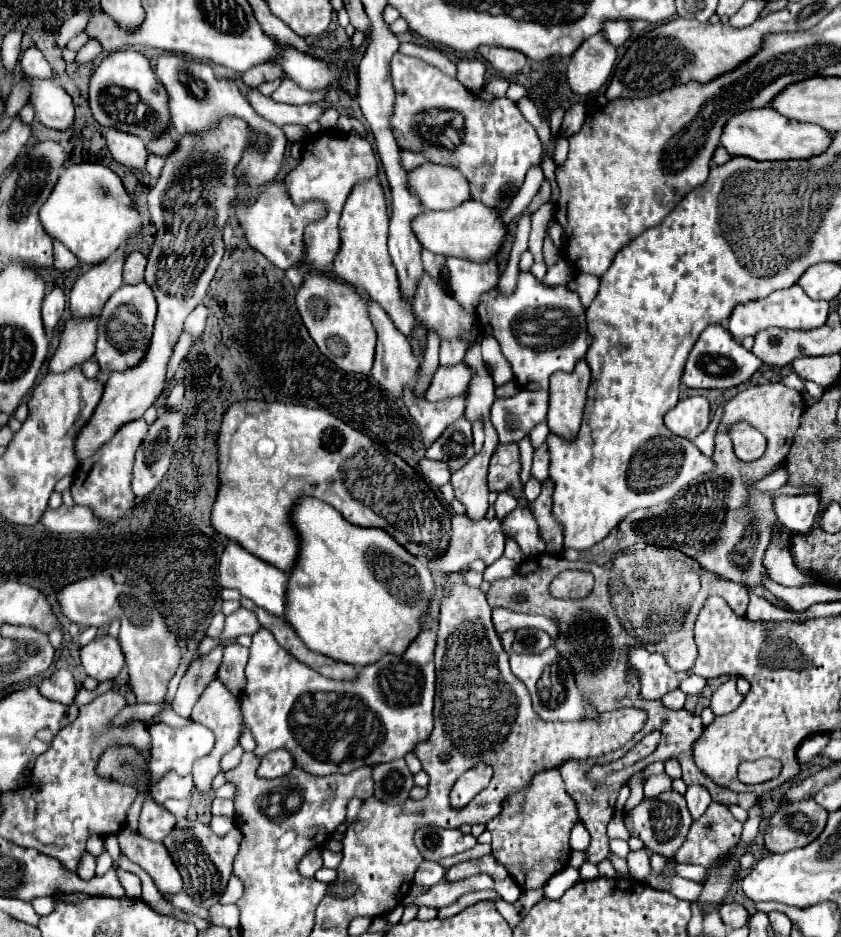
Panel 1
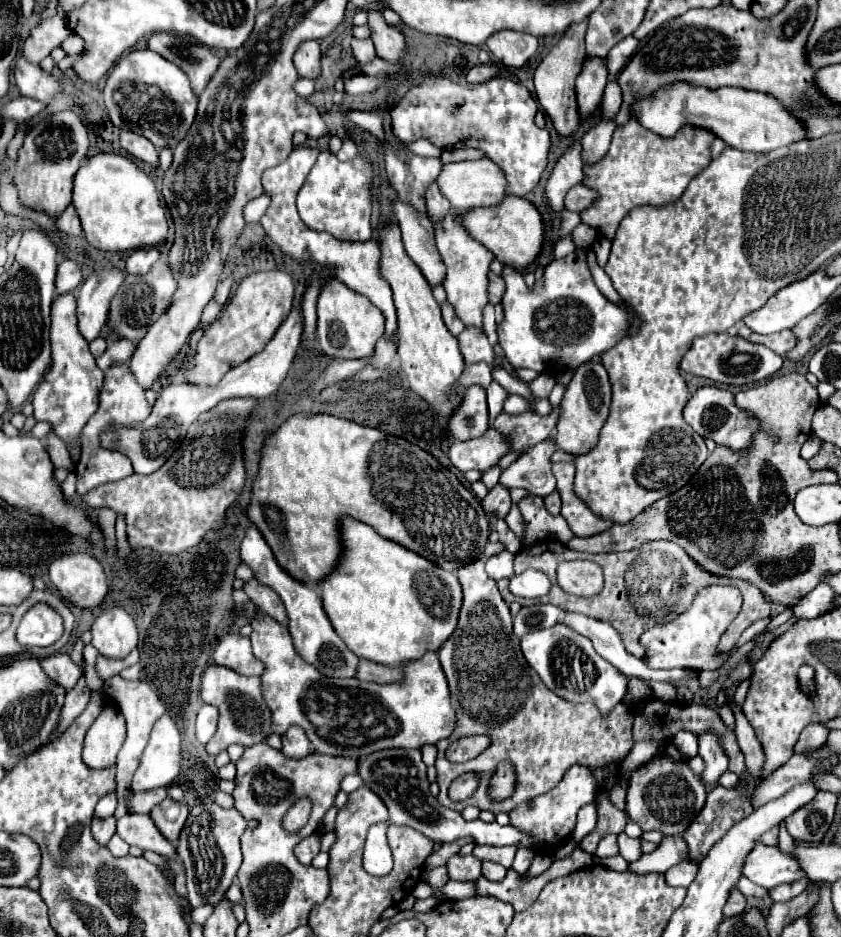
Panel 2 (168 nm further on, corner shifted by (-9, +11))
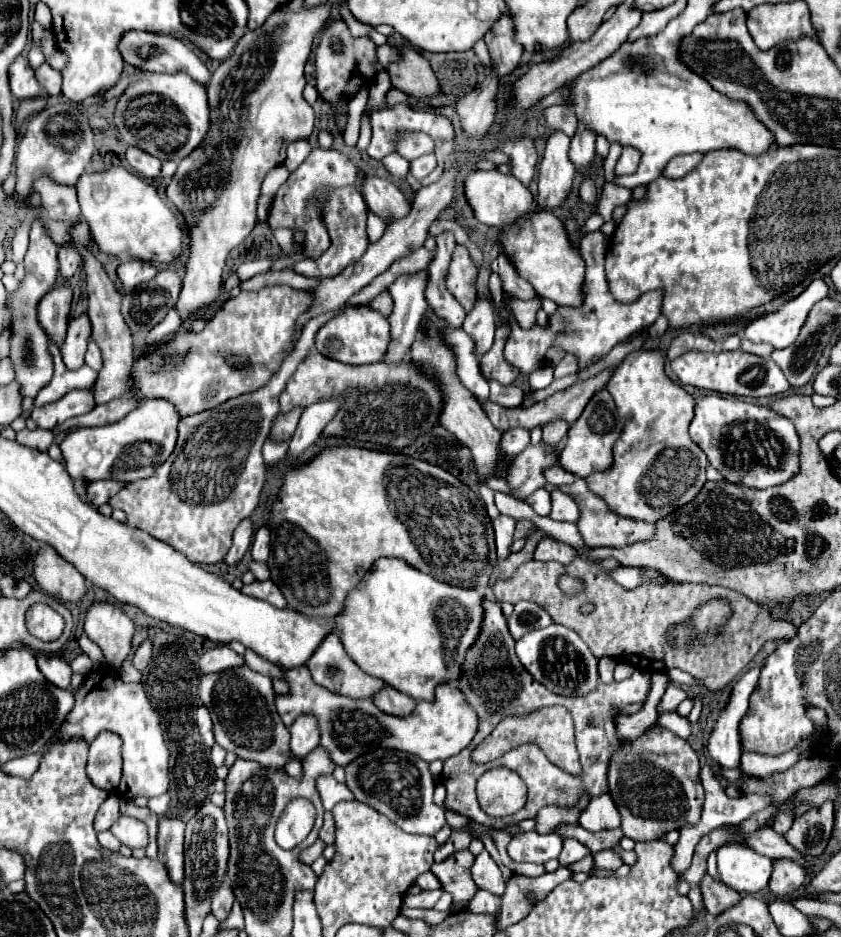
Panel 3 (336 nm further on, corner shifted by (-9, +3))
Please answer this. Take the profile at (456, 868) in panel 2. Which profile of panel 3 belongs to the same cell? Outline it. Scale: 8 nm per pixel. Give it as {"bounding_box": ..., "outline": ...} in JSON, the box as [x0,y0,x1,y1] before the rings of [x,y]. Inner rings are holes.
{"bounding_box":[430,849,476,903],"outline":[[[464,849],[450,855],[442,863],[434,863],[430,869],[438,877],[442,889],[454,895],[454,903],[468,903],[476,893],[476,885],[470,879],[472,863],[474,855]]]}

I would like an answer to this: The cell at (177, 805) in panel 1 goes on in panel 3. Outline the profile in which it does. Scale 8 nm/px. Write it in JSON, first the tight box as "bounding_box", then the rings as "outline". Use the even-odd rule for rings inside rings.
{"bounding_box":[148,795,170,817],"outline":[[[160,795],[160,797],[148,801],[148,809],[150,809],[152,813],[156,813],[158,817],[162,817],[162,815],[168,811],[168,803],[170,803],[170,797],[168,797],[168,795]]]}

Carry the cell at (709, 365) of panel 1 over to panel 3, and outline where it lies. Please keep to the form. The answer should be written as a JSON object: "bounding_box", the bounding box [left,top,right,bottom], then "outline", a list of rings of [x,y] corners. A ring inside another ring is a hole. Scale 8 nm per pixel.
{"bounding_box":[670,351,790,397],"outline":[[[720,351],[720,353],[684,353],[682,357],[670,363],[672,371],[680,379],[682,385],[692,385],[706,391],[716,391],[722,395],[736,395],[736,397],[770,397],[780,395],[790,389],[782,369],[768,357],[750,355],[744,351]]]}

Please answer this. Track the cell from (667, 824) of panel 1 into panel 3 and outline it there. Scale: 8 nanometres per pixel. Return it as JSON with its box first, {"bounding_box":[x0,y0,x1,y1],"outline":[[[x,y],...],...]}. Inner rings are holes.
{"bounding_box":[608,725,704,841],"outline":[[[660,725],[646,731],[638,741],[624,741],[620,751],[614,751],[614,757],[610,757],[608,785],[610,797],[622,815],[622,833],[634,841],[652,841],[700,819],[704,789],[700,783],[698,755],[684,739]]]}

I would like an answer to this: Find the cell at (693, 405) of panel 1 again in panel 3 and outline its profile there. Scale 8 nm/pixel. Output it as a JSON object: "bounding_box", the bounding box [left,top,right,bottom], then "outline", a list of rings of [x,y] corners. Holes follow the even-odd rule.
{"bounding_box":[690,395,800,489],"outline":[[[708,395],[696,403],[696,415],[690,425],[690,437],[708,455],[710,465],[718,469],[722,477],[734,485],[742,485],[748,489],[768,489],[786,483],[800,469],[800,441],[794,423],[782,417],[780,413],[774,413],[766,405],[746,403],[738,397]]]}

